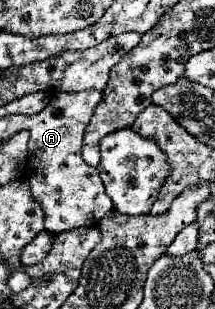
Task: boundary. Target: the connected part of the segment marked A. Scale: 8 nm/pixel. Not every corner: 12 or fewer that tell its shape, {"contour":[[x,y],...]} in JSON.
{"contour":[[102,91],[58,93],[30,131],[26,181],[44,227],[98,225],[112,201],[82,135]]}

